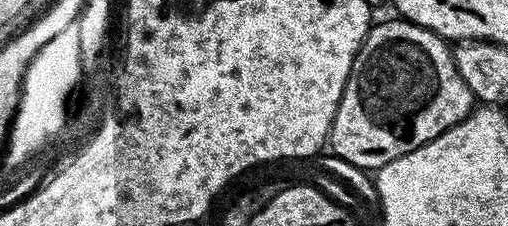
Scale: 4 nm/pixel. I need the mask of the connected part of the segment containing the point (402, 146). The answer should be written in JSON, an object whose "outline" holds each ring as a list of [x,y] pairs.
{"outline":[[[395,16],[392,22],[376,21],[371,29],[368,30],[367,38],[363,41],[359,55],[353,60],[353,68],[349,72],[349,80],[345,84],[343,95],[339,101],[339,107],[335,113],[335,119],[331,125],[329,150],[332,150],[340,158],[340,163],[346,164],[348,167],[355,167],[358,170],[380,169],[385,164],[389,164],[393,160],[397,160],[425,144],[429,144],[429,140],[437,140],[437,136],[441,136],[441,132],[461,124],[463,120],[468,118],[472,110],[476,109],[476,106],[477,99],[475,93],[469,88],[469,84],[465,84],[465,80],[461,80],[461,72],[457,72],[457,64],[455,63],[452,47],[444,39],[438,38],[433,31],[421,28],[417,24],[408,22],[399,16]]]}

